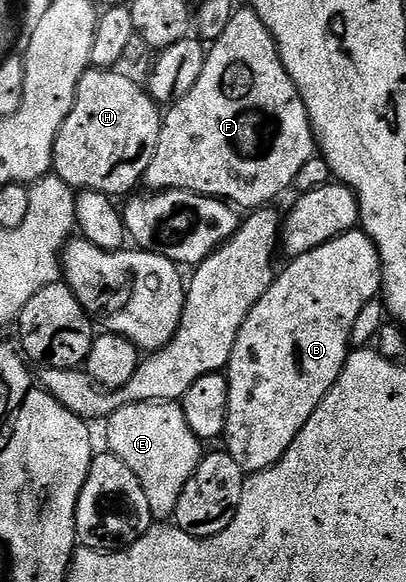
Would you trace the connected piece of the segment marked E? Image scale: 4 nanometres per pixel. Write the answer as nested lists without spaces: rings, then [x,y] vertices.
[[[138,403],[119,409],[113,417],[107,418],[107,448],[134,475],[138,475],[138,483],[142,483],[142,491],[146,491],[146,503],[150,503],[150,511],[157,522],[164,523],[175,518],[178,507],[178,495],[182,495],[182,487],[194,475],[202,456],[202,443],[190,431],[190,423],[186,423],[186,415],[179,404]]]

